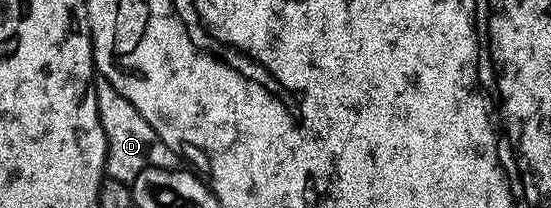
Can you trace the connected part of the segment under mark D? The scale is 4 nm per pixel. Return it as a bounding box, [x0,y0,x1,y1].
[95,68,180,187]

